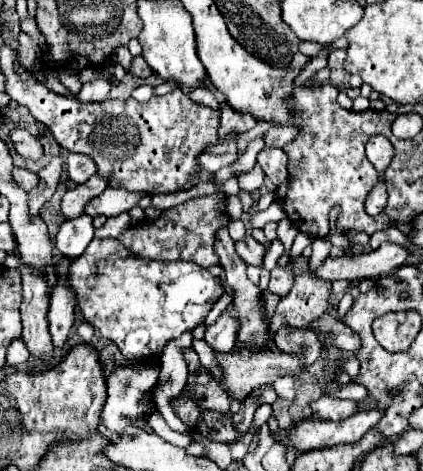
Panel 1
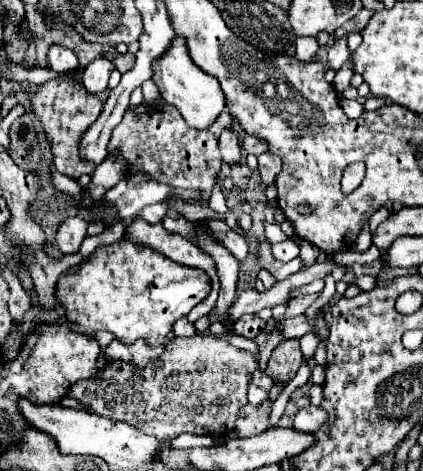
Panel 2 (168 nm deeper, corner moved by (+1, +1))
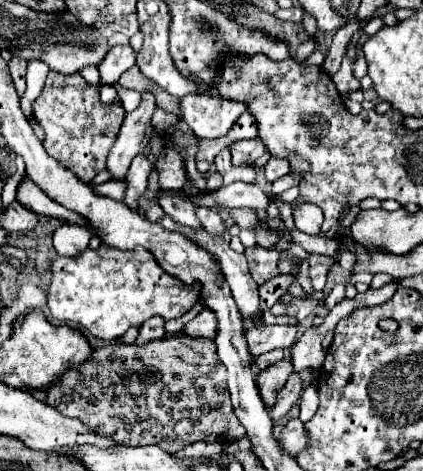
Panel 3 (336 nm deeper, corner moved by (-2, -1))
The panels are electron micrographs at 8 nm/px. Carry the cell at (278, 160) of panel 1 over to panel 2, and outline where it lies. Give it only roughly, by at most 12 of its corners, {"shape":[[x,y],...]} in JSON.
{"shape":[[273,153],[259,155],[259,173],[265,185],[275,185],[281,159]]}

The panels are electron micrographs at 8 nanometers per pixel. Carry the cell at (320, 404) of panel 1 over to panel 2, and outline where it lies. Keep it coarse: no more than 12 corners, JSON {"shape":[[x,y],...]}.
{"shape":[[307,405],[295,415],[293,427],[309,433],[329,421],[323,407]]}

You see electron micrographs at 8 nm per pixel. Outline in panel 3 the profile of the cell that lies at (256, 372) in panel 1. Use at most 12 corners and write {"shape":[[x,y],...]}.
{"shape":[[110,341],[46,405],[120,445],[242,439],[216,343]]}

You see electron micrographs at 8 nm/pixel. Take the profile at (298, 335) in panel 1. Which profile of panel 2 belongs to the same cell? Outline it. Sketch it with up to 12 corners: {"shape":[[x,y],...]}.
{"shape":[[285,339],[273,349],[267,375],[295,375],[305,359],[299,341]]}

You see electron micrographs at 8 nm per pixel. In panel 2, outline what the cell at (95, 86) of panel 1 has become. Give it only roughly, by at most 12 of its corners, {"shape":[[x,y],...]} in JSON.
{"shape":[[97,59],[83,69],[83,85],[99,95],[107,89],[113,63]]}

